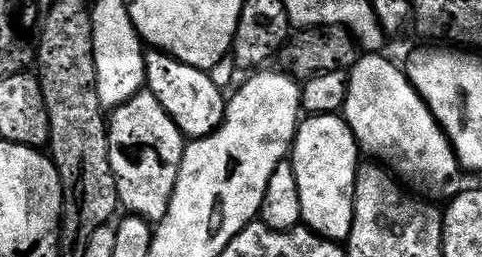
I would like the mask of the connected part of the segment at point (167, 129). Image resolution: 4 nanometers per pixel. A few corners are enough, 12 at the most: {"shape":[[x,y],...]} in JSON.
{"shape":[[147,89],[111,108],[120,207],[166,217],[185,135]]}

